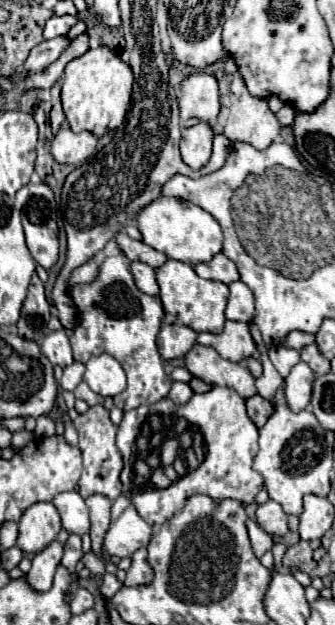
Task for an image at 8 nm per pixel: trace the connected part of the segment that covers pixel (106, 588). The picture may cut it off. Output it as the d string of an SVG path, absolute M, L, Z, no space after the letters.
M105 573L105 577L103 577L103 585L101 585L101 595L103 595L103 599L105 599L107 609L111 607L111 597L121 589L121 585L123 585L123 583L121 583L115 575Z

